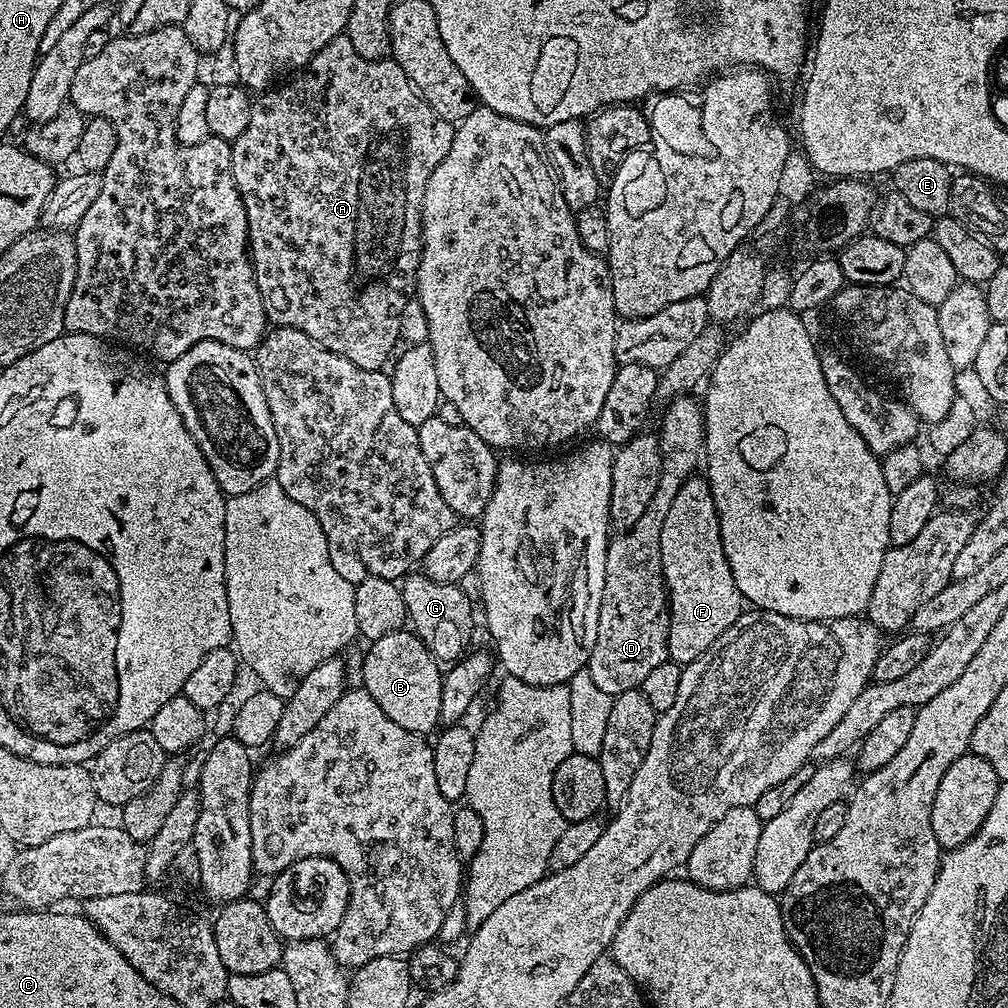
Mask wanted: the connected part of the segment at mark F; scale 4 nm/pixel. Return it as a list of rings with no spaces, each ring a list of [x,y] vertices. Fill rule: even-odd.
[[[703,475],[689,476],[675,495],[670,510],[666,510],[666,518],[662,522],[660,569],[664,575],[664,587],[668,589],[668,659],[683,666],[710,650],[716,639],[725,630],[730,630],[734,622],[738,622],[741,612],[746,608],[746,601],[738,590],[738,582],[734,582],[730,562],[726,562],[726,554],[722,550],[722,534],[714,498]]]

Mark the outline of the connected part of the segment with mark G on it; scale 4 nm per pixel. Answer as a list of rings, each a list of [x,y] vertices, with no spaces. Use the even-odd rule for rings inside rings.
[[[422,572],[409,573],[401,583],[409,623],[420,640],[427,644],[437,664],[451,666],[465,655],[472,636],[472,604],[460,584],[434,582]]]

